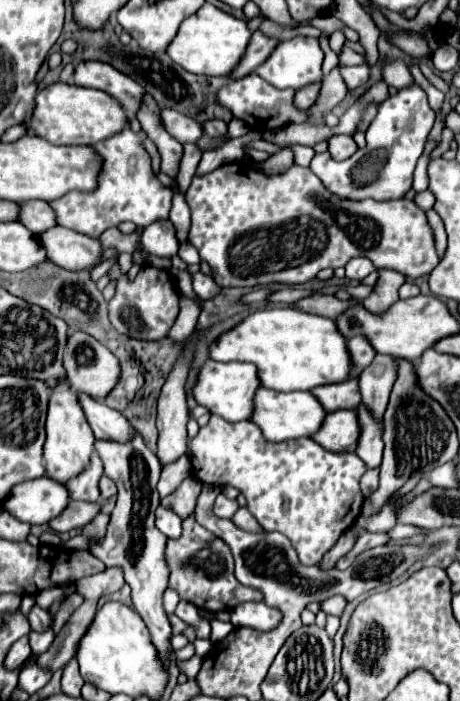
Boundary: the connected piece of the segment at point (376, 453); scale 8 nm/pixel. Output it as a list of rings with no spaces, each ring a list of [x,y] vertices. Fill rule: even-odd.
[[[360,404],[360,408],[356,408],[358,414],[358,422],[360,422],[360,440],[356,446],[356,454],[364,460],[364,464],[368,468],[378,468],[382,462],[382,432],[384,432],[384,424],[380,420],[376,420],[368,408],[364,408],[364,404]]]

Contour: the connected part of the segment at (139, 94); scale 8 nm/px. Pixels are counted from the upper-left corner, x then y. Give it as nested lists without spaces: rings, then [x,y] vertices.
[[[90,60],[90,62],[76,64],[74,84],[96,88],[110,94],[122,104],[128,116],[136,116],[136,112],[144,104],[144,94],[146,94],[144,88],[140,88],[140,84],[136,84],[130,76],[124,76],[122,72],[118,72],[116,68],[104,62]]]

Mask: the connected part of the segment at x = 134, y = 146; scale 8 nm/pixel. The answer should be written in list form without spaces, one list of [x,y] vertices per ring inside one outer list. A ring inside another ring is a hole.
[[[126,128],[116,136],[94,144],[92,150],[102,158],[98,186],[92,192],[68,192],[60,200],[50,200],[48,204],[52,204],[56,212],[56,224],[86,234],[90,238],[100,238],[104,230],[126,220],[144,228],[156,220],[168,218],[172,206],[172,190],[162,186],[154,176],[150,154],[142,146],[144,140],[144,132],[136,134]]]

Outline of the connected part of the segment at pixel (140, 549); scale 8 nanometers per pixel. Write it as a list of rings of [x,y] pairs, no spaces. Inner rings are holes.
[[[140,434],[132,436],[132,442],[116,442],[116,440],[96,440],[94,450],[98,452],[102,464],[104,464],[104,474],[112,478],[118,486],[118,502],[112,512],[112,520],[108,524],[106,538],[102,542],[92,544],[90,552],[102,560],[106,566],[120,566],[124,568],[126,582],[132,588],[132,600],[136,612],[142,616],[146,622],[152,644],[160,656],[162,662],[176,662],[180,666],[180,672],[184,672],[188,678],[196,678],[200,672],[200,658],[192,656],[186,662],[178,662],[170,638],[172,638],[172,628],[168,622],[168,614],[162,608],[162,592],[168,586],[168,566],[164,562],[164,548],[166,548],[166,536],[158,532],[154,526],[154,512],[160,504],[160,496],[156,490],[158,478],[160,478],[160,462],[154,452],[150,452],[140,438]]]

